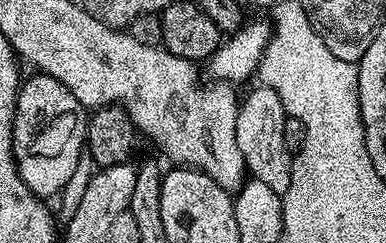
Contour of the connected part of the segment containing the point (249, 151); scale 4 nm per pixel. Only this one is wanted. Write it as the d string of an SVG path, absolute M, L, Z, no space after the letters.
M265 86L257 87L246 97L241 97L236 126L237 141L240 142L240 150L244 154L247 173L269 189L283 193L292 182L294 165L292 151L284 138L284 122L287 118L284 102L280 100L280 94L276 94L276 90Z

